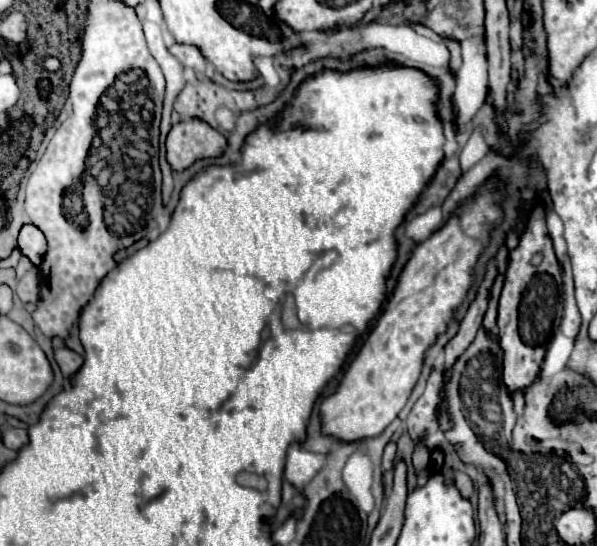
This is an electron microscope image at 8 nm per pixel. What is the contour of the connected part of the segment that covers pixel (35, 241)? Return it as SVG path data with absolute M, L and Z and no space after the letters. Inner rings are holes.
M26 224L20 230L20 236L18 236L18 248L20 248L20 252L24 256L28 256L32 260L32 264L40 266L42 256L46 252L46 238L44 238L44 234L36 226Z

